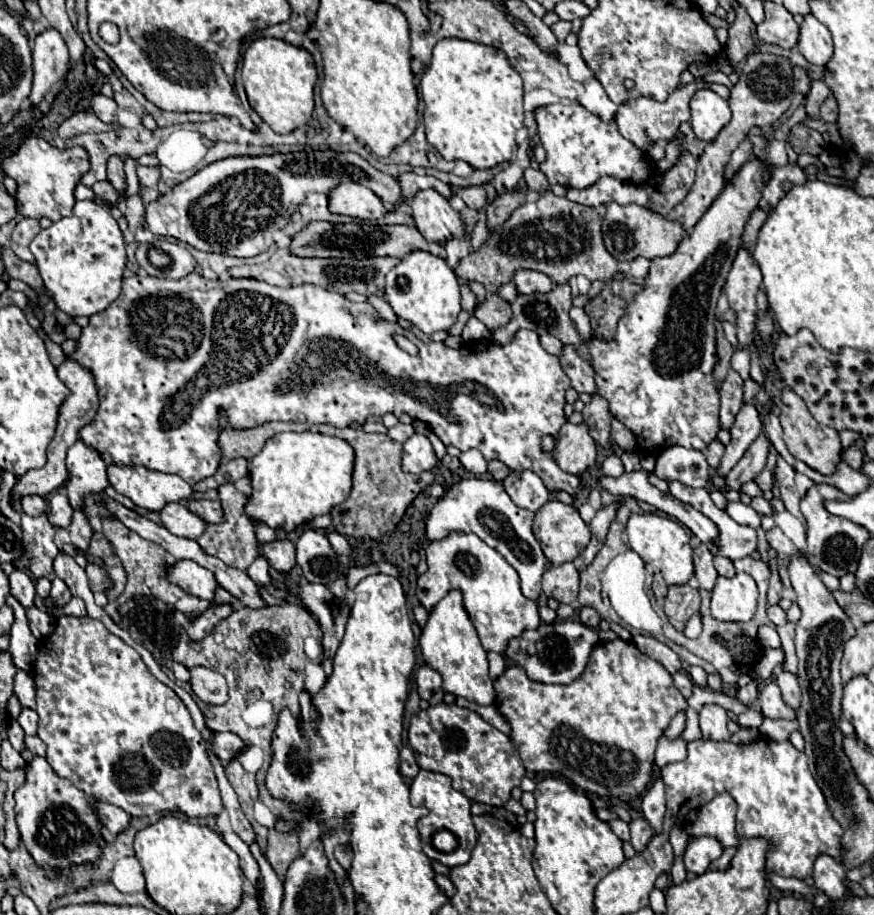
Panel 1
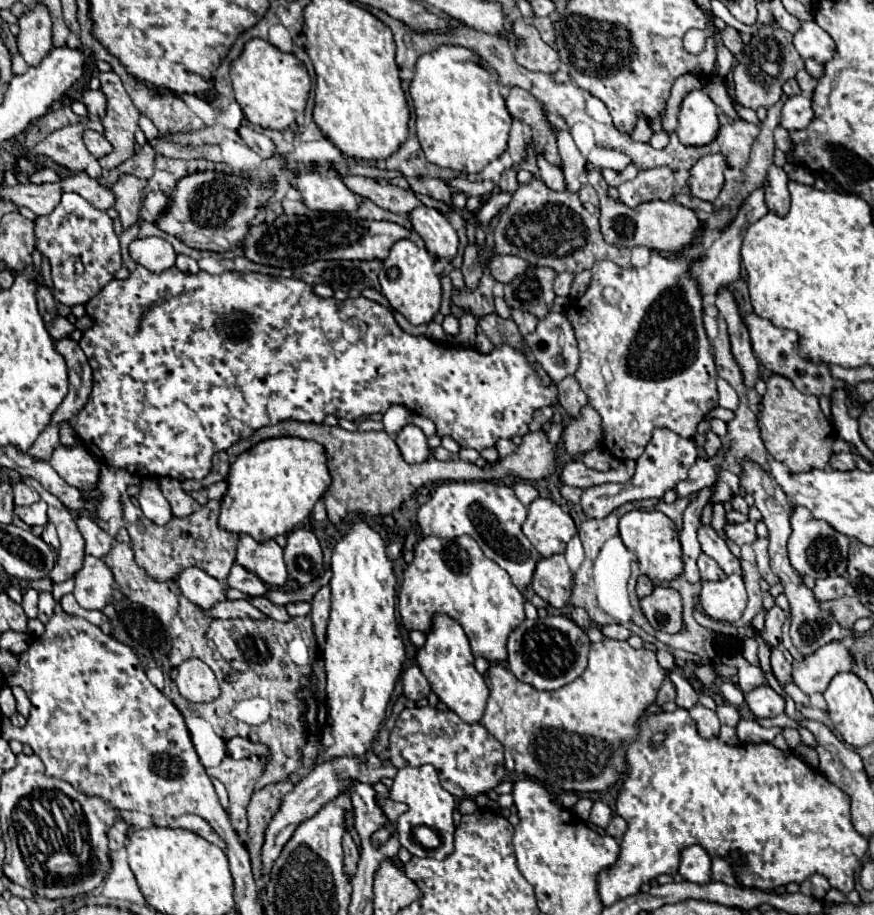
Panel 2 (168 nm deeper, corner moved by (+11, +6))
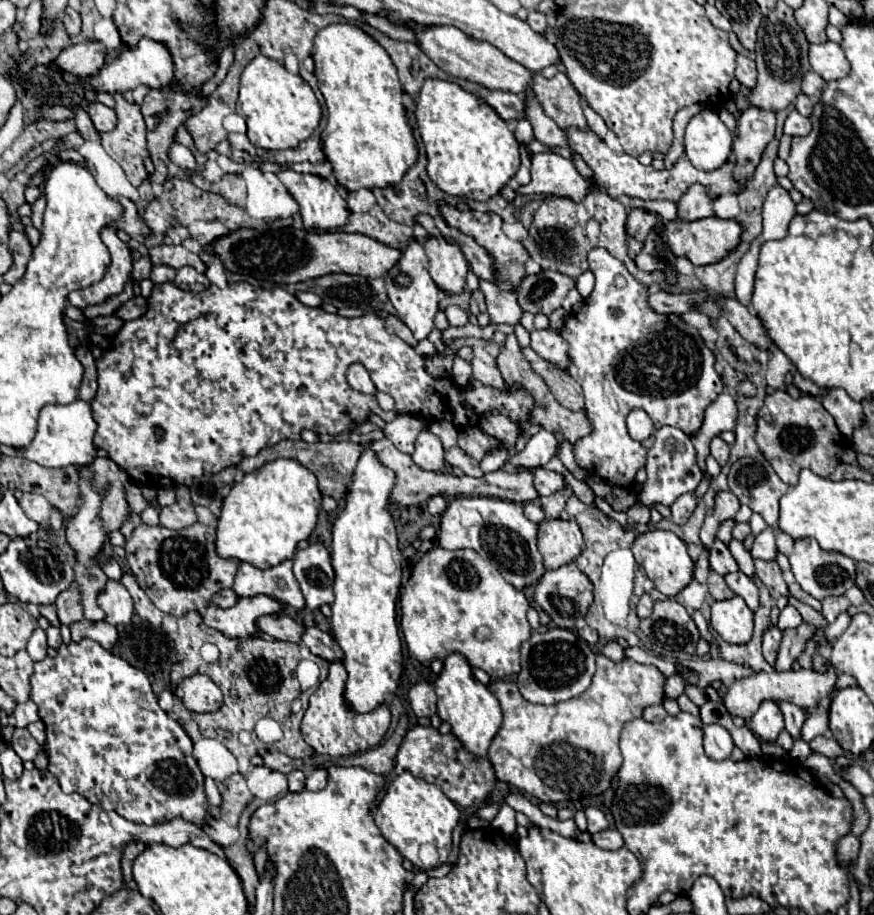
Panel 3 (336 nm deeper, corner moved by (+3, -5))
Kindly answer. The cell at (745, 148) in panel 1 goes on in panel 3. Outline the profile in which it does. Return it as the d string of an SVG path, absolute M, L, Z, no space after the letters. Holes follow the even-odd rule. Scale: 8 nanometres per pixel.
M692 184L678 202L678 218L698 220L698 218L714 216L712 202L714 202L714 198L710 196L710 190L706 186Z

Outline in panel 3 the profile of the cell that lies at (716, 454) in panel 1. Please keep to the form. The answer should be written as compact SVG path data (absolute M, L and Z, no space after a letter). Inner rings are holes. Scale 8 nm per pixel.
M716 436L716 438L712 438L712 442L710 442L710 454L716 458L716 462L718 462L720 466L724 466L724 464L728 462L730 448L728 448L728 444L726 444L724 440L720 440L720 438Z

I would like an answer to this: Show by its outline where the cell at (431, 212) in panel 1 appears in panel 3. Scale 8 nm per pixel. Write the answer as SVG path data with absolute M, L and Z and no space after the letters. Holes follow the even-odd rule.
M428 236L422 246L430 258L430 276L438 284L438 288L450 294L462 292L466 286L468 260L462 254L460 246L440 236Z

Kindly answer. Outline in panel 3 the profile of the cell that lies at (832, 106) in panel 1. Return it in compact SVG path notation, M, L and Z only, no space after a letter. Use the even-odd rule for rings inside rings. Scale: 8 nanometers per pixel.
M792 110L784 122L784 134L788 136L806 136L812 128L812 122L810 118L798 114L796 110Z

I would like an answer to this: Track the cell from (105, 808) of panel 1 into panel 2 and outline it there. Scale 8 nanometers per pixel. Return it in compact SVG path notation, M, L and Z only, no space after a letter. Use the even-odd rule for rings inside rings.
M118 821L110 827L108 831L108 839L110 839L110 849L118 851L126 845L126 835L128 835L128 823L126 821Z

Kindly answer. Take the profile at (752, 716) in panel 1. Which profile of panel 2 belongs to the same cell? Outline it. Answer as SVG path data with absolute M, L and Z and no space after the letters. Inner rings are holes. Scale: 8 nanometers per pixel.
M726 703L726 705L718 707L718 709L716 709L716 713L718 713L718 719L720 719L724 725L736 727L736 725L738 725L738 721L740 721L740 713L738 713L738 709L736 709L734 705L730 705L730 703Z

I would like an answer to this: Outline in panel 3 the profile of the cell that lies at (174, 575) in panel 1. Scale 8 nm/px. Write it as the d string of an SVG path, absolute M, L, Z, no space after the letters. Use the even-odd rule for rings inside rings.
M250 596L240 598L232 608L218 608L216 604L208 604L202 620L206 626L220 630L230 638L248 638L256 628L256 618L264 614L278 614L280 602L268 596Z

